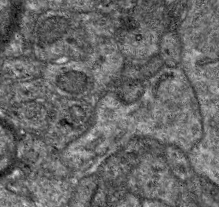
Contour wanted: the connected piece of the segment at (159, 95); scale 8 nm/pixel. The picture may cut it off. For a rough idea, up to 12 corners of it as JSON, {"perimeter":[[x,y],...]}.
{"perimeter":[[164,66],[126,103],[94,100],[89,129],[59,158],[72,180],[99,174],[133,138],[184,153],[203,137],[180,66]]}

